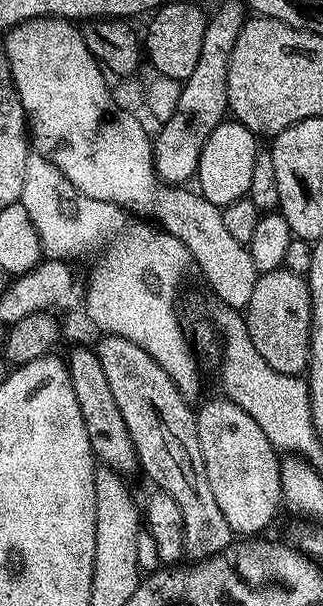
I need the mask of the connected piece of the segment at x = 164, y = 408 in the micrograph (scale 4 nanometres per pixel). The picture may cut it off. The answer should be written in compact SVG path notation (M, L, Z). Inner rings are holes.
M106 335L101 339L96 352L108 378L108 387L116 398L116 407L120 407L120 415L128 427L128 435L132 435L141 472L146 472L161 492L172 495L180 506L180 515L184 515L185 556L201 559L219 553L230 545L232 532L208 485L191 402L182 396L176 383L168 379L168 371L144 347L136 347L136 343L123 337Z

